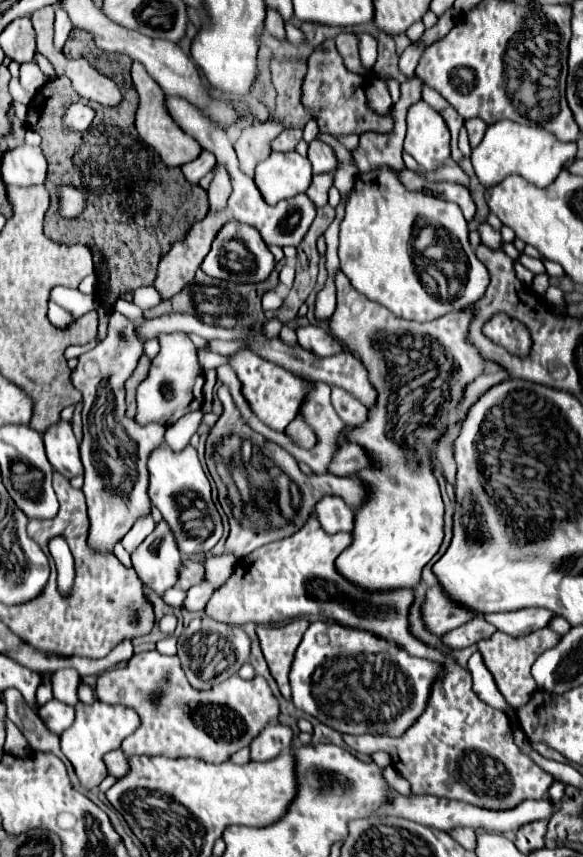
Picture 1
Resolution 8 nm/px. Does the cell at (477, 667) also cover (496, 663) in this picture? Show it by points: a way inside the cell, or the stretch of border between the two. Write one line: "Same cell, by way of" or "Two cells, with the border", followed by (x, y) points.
Two cells, with the border (478, 652), (482, 655), (487, 669), (489, 669), (493, 679), (495, 679), (497, 689), (499, 689), (507, 702)

